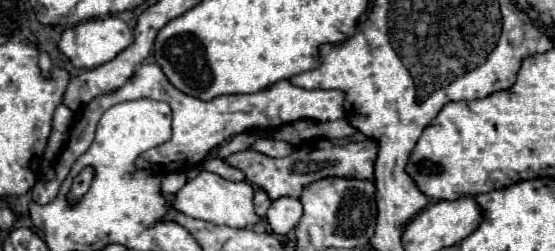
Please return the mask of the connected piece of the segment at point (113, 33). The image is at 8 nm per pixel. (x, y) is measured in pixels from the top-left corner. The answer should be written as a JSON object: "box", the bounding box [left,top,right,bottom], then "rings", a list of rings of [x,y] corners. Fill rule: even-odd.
{"box":[58,16,132,70],"rings":[[[98,16],[98,18],[90,18],[84,20],[76,26],[70,26],[62,32],[60,42],[58,42],[58,50],[76,66],[76,68],[84,68],[90,70],[94,66],[100,66],[102,62],[108,62],[110,58],[114,58],[118,52],[122,52],[126,46],[130,46],[132,42],[132,30],[128,28],[128,24],[120,18],[114,16]]]}

